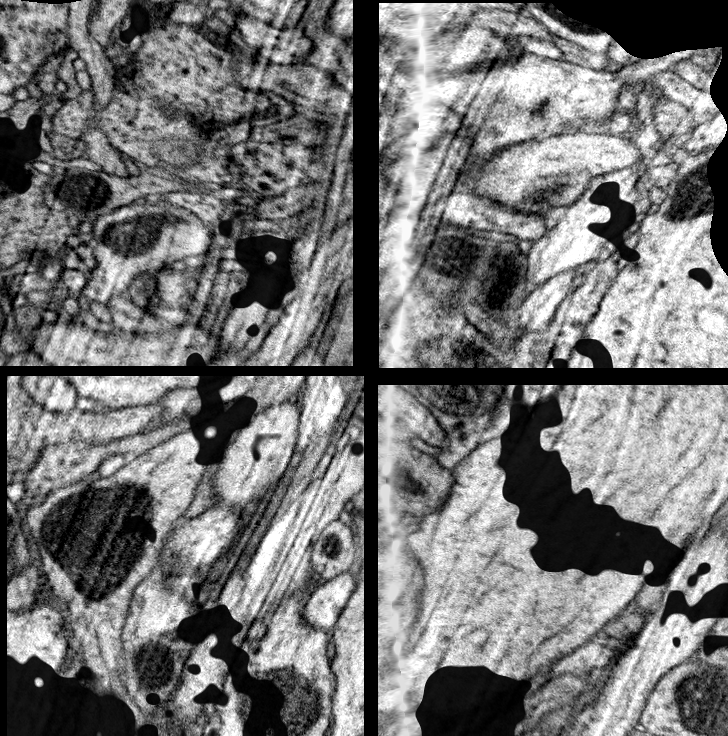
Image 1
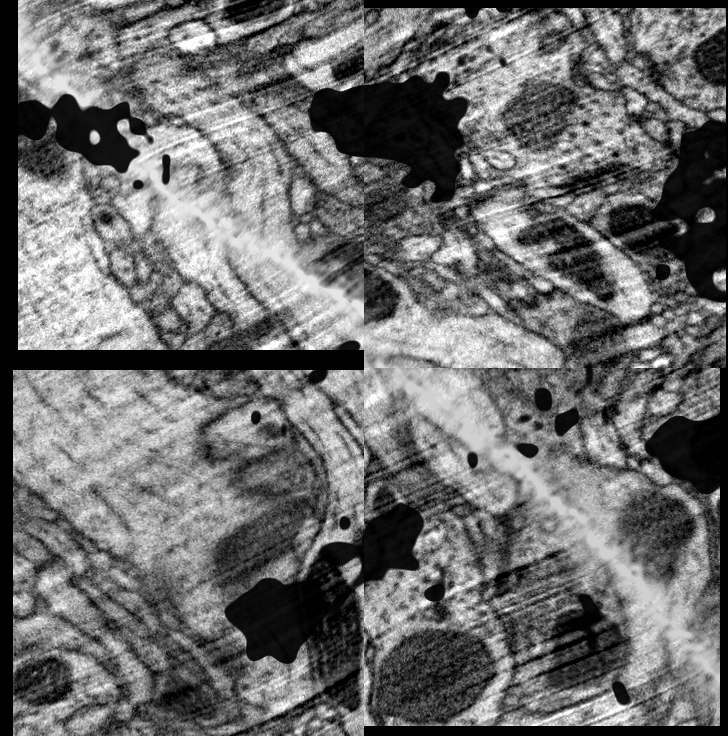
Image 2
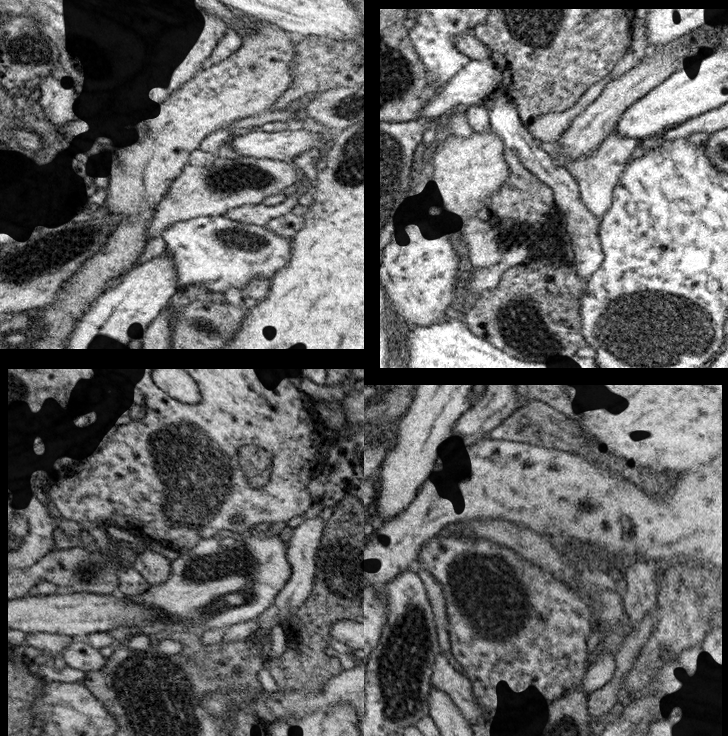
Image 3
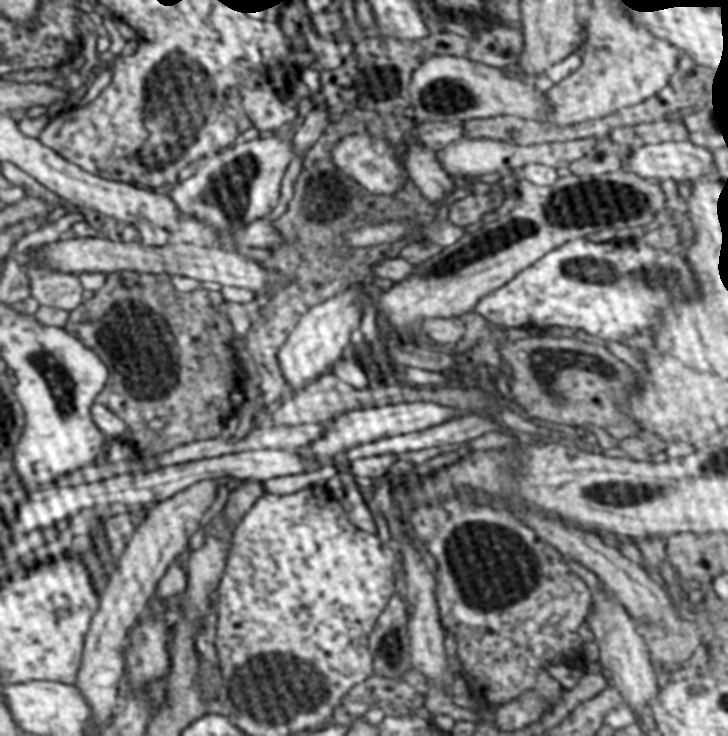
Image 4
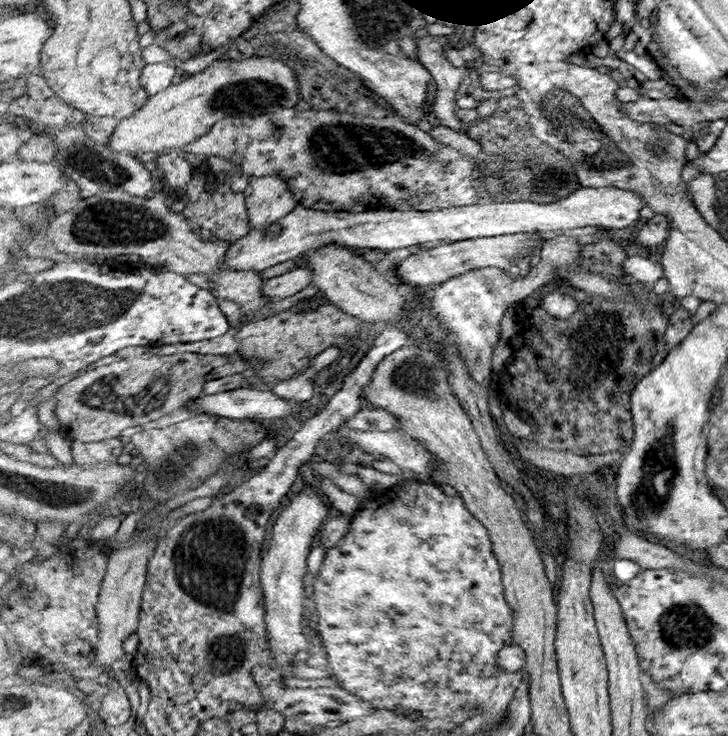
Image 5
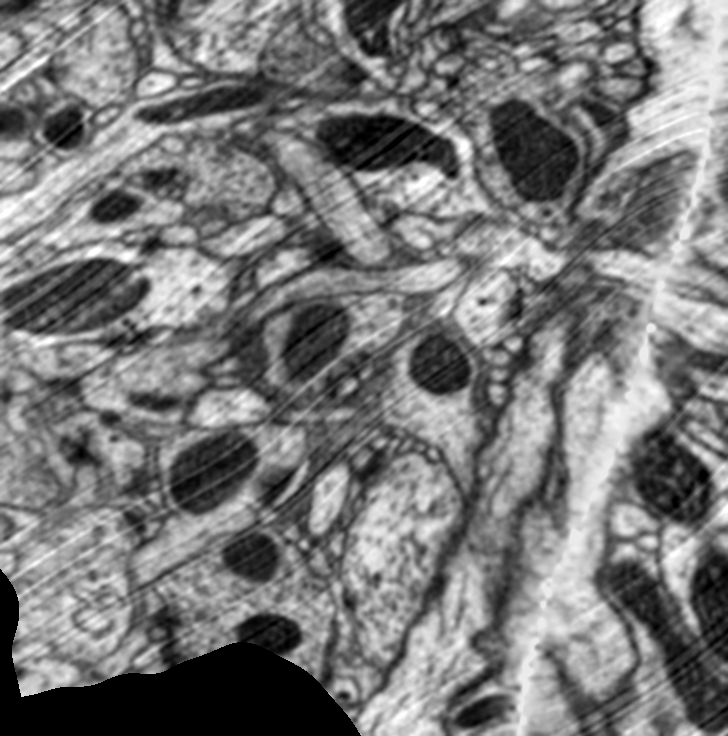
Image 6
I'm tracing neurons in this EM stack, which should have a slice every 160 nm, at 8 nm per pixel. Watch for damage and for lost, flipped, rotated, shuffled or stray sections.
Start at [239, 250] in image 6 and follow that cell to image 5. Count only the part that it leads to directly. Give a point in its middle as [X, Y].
[609, 207]

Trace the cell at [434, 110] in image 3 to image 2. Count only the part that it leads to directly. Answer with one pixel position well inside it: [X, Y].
[629, 414]

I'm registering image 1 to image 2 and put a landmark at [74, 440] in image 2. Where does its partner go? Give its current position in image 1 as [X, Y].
[654, 456]

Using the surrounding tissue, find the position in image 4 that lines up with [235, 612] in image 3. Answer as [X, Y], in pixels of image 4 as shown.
[214, 247]

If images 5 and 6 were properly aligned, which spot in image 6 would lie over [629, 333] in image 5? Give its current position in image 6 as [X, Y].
[606, 290]

